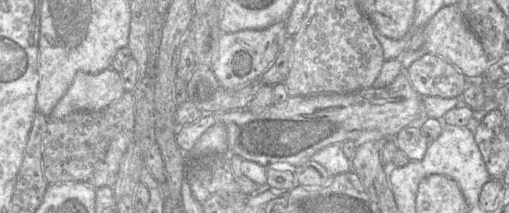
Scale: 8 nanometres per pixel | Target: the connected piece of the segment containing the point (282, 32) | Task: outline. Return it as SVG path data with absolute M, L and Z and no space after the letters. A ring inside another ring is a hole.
M279 21L264 29L222 33L212 70L221 85L230 90L260 78L276 59L286 37L286 21Z

